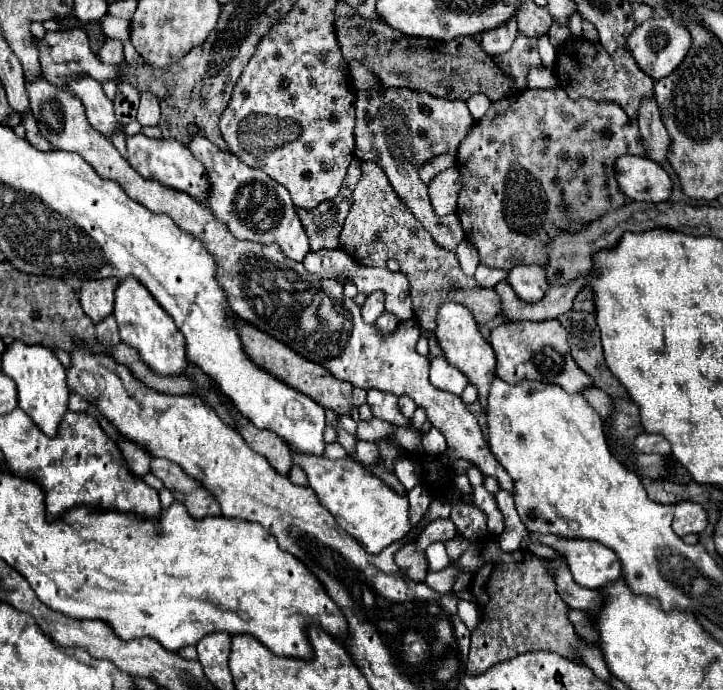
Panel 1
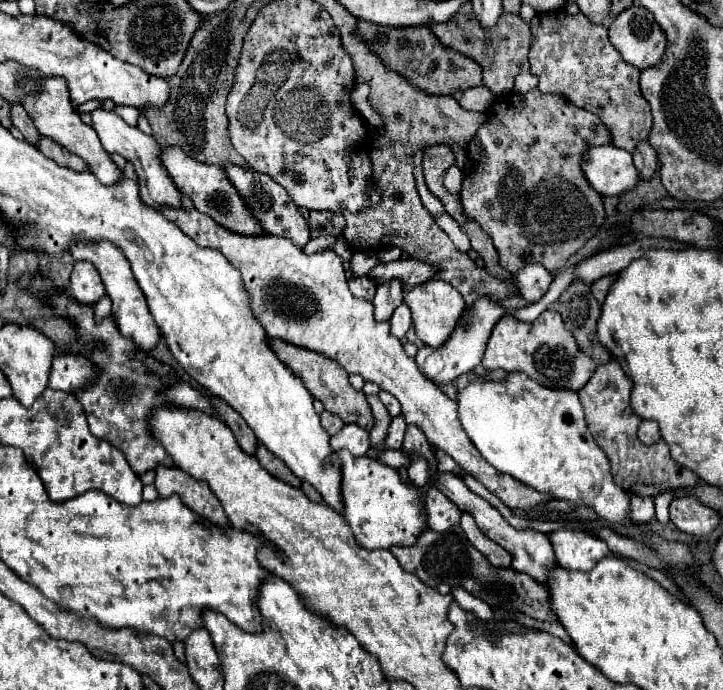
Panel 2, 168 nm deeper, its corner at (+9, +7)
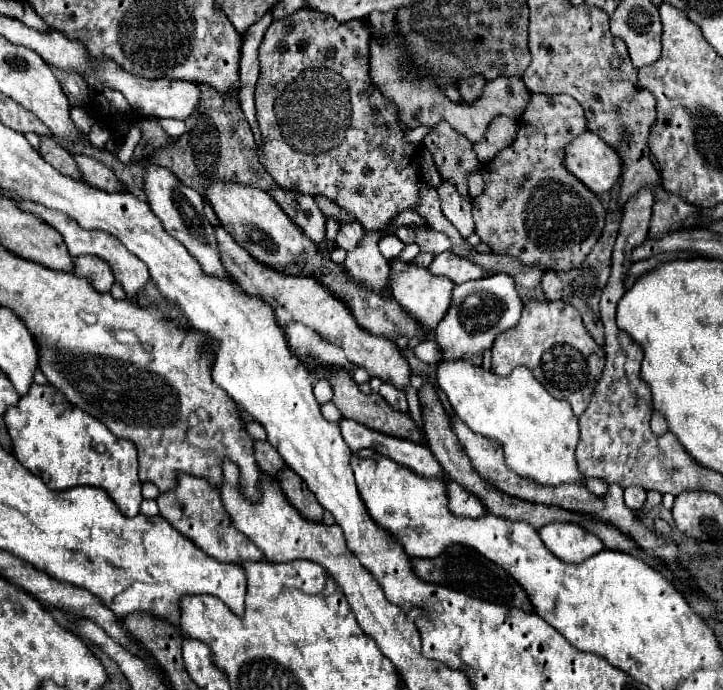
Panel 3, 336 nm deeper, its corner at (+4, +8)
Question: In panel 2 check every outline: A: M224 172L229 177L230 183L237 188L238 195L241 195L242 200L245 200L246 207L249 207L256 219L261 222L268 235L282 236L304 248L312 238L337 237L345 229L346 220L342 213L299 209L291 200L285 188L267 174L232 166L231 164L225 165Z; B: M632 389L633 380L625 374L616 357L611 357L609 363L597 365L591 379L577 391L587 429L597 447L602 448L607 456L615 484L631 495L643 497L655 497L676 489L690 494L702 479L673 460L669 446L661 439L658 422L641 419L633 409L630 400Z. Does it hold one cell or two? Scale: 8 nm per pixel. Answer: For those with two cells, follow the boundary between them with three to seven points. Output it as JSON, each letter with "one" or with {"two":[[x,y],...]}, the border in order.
{"A":{"two":[[300,209],[300,213],[307,220],[311,238]]},"B":{"two":[[642,419],[636,431],[638,438],[645,444],[655,443],[660,439]]}}

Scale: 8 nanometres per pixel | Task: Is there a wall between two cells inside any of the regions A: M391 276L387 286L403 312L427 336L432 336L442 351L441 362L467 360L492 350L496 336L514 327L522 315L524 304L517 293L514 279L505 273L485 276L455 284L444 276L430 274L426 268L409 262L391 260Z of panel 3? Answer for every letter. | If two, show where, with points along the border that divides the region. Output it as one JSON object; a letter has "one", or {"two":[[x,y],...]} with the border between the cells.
{"A":{"two":[[455,284],[449,308],[430,335]]}}

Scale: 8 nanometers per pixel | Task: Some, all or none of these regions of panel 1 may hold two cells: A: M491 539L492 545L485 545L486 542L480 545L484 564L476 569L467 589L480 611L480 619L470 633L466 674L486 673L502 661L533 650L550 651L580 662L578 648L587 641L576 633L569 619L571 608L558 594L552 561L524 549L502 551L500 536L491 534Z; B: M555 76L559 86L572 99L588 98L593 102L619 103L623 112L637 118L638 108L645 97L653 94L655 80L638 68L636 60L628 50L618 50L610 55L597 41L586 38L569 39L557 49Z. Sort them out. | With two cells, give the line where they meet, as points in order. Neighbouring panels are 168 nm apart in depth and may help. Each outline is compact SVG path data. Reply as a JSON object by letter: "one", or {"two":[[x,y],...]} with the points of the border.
{"A":"one","B":"one"}

